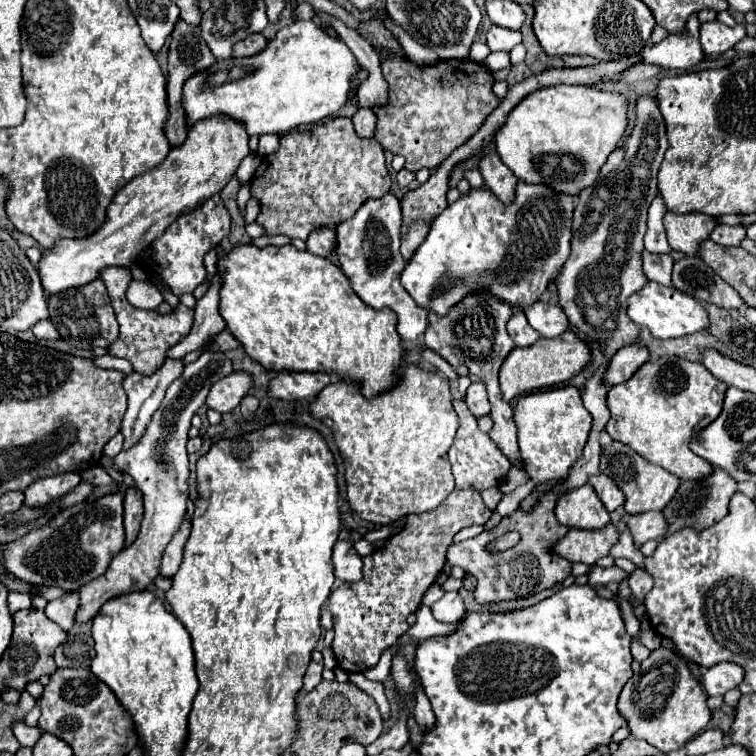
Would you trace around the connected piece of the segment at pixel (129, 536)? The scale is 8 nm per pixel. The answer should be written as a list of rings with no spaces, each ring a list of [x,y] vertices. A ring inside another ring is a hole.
[[[126,488],[124,490],[124,528],[126,528],[126,546],[130,546],[138,532],[140,522],[144,518],[144,506],[142,506],[142,494],[138,488]]]

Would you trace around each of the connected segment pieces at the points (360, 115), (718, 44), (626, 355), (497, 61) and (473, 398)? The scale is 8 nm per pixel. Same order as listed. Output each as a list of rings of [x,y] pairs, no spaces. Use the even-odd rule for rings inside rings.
[[[358,108],[358,112],[352,116],[354,130],[360,138],[372,138],[376,128],[376,114],[370,108]]]
[[[718,20],[700,24],[700,44],[706,54],[722,54],[730,50],[744,36],[746,36],[746,28],[740,24],[726,26]]]
[[[640,342],[626,346],[622,350],[618,350],[608,366],[608,372],[604,376],[608,386],[616,386],[626,382],[628,378],[632,378],[632,374],[638,370],[640,364],[644,364],[650,358],[648,350],[644,350],[644,346],[640,346]]]
[[[490,52],[488,58],[484,60],[484,66],[488,66],[488,70],[500,70],[500,68],[506,68],[510,66],[510,56],[508,52]]]
[[[474,382],[474,384],[470,384],[464,400],[466,400],[470,412],[472,412],[476,418],[490,414],[490,402],[488,402],[488,396],[486,396],[486,386],[484,386],[484,382]]]

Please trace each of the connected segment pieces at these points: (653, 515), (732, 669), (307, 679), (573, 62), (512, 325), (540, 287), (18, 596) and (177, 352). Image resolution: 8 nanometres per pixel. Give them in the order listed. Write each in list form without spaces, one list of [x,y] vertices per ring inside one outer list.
[[[624,512],[620,520],[628,526],[636,548],[640,548],[644,542],[652,538],[660,538],[666,532],[666,520],[660,512],[644,512],[644,514]]]
[[[718,662],[702,676],[702,686],[710,696],[724,696],[728,690],[738,688],[742,678],[744,670],[734,662]]]
[[[318,650],[312,652],[312,660],[304,674],[304,686],[300,692],[310,692],[322,680],[322,654]]]
[[[564,56],[562,58],[564,60],[564,64],[566,66],[590,66],[590,64],[596,64],[598,60],[596,58],[592,58],[592,56]]]
[[[514,310],[514,316],[508,322],[508,334],[512,336],[514,344],[520,346],[520,348],[532,346],[540,338],[540,334],[528,324],[528,320],[526,320],[522,310]]]
[[[524,184],[516,186],[516,200],[504,206],[490,190],[472,188],[458,202],[448,204],[448,208],[432,222],[432,228],[414,256],[406,262],[400,276],[402,286],[424,310],[434,310],[436,314],[448,314],[448,310],[460,302],[466,294],[474,290],[490,290],[500,300],[510,306],[530,306],[546,290],[546,284],[556,278],[562,264],[570,254],[572,238],[572,212],[574,198],[558,194],[544,184]]]
[[[10,592],[8,594],[8,606],[10,606],[12,614],[16,610],[28,610],[28,608],[32,608],[32,598],[28,594],[22,594],[22,592]]]
[[[214,276],[210,290],[194,306],[194,324],[190,334],[176,346],[172,346],[172,350],[168,350],[166,360],[182,360],[188,352],[202,348],[208,338],[216,336],[220,330],[226,328],[222,316],[218,314],[218,302],[220,302],[218,290],[220,290],[220,278]]]

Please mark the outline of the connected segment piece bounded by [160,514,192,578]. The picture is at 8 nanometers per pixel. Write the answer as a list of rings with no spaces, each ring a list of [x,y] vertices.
[[[184,514],[184,524],[180,524],[180,530],[173,536],[173,540],[167,545],[160,566],[160,575],[171,578],[178,572],[180,562],[182,562],[182,554],[184,554],[184,544],[188,540],[192,532],[190,526],[190,518],[188,514]]]

